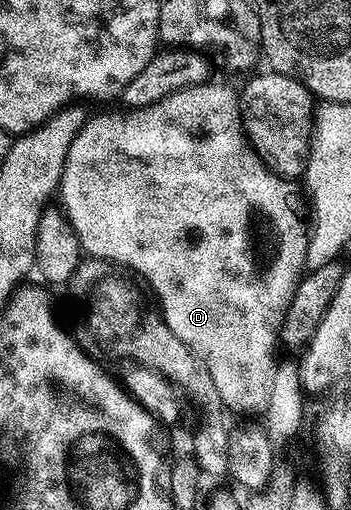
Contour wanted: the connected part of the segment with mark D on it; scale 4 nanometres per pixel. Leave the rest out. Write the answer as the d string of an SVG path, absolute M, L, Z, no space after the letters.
M214 83L194 84L191 88L182 88L152 106L127 112L117 110L118 112L102 112L99 116L91 115L72 140L72 146L68 146L68 158L64 162L64 174L62 183L58 185L57 195L62 196L61 211L87 257L104 260L123 269L131 268L150 283L150 288L158 299L156 308L163 322L208 370L212 386L216 386L221 407L231 408L234 412L261 413L265 409L266 399L270 396L270 377L276 369L274 347L277 349L280 344L278 332L282 328L284 314L292 302L294 292L298 289L298 281L302 279L307 267L308 224L304 216L302 220L301 214L298 213L298 188L294 185L297 183L285 176L277 176L255 154L254 147L246 139L246 133L242 130L239 93L235 89L233 92L222 84Z

